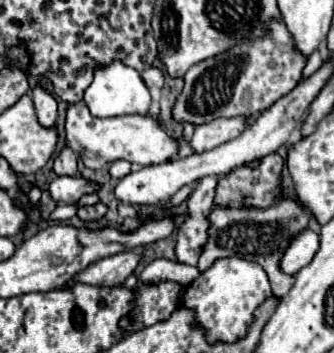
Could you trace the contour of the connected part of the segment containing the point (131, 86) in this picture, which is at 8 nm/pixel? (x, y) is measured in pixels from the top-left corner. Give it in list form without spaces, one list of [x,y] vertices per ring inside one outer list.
[[[111,61],[109,65],[97,65],[93,71],[93,81],[83,93],[83,101],[95,117],[115,117],[129,113],[145,115],[151,105],[151,95],[137,69],[125,65],[123,61]]]

